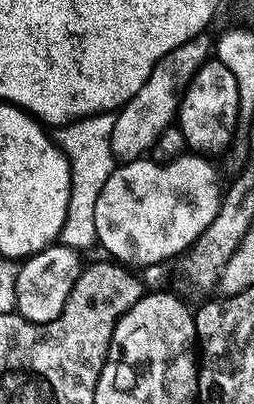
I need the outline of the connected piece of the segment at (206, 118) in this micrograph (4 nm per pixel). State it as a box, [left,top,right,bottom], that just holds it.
[176,57,237,157]

